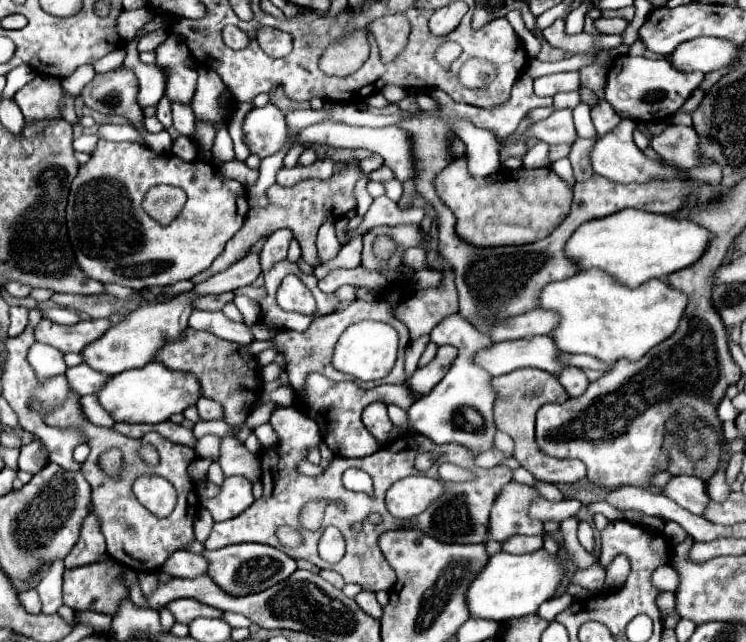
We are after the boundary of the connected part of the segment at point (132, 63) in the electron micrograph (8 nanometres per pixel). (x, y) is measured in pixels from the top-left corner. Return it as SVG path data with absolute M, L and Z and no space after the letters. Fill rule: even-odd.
M137 40L129 42L127 58L123 64L127 68L131 68L139 80L139 94L137 94L139 106L141 108L155 106L163 98L163 92L165 92L165 74L155 64L143 64L137 56L135 44L137 44Z

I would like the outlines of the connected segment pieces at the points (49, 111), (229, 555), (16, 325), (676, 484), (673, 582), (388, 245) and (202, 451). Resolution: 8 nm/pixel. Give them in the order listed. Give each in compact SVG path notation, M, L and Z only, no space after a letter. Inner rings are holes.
M35 76L13 96L27 122L33 118L41 120L61 116L59 110L55 110L55 102L59 102L59 98L61 90L55 92L55 78L51 76Z
M233 544L233 546L213 550L213 552L205 550L201 556L209 564L209 568L207 568L209 578L217 586L221 586L221 590L225 590L227 594L233 594L233 596L259 594L261 590L267 590L269 586L283 582L285 578L289 578L293 574L293 570L297 570L293 558L289 558L279 548L265 546L265 544Z
M19 306L19 308L11 308L11 326L9 326L9 336L15 338L17 334L21 334L27 326L27 308Z
M673 476L663 488L663 494L697 516L701 516L705 506L709 504L705 482L695 476Z
M663 566L663 568L655 570L653 584L657 584L657 588L661 588L661 590L675 592L679 588L679 574L671 566Z
M379 236L377 240L375 240L375 256L377 258L381 258L381 260L387 260L389 256L391 256L391 252L393 252L393 242L387 238L387 236Z
M206 435L197 440L197 456L199 458L211 458L215 460L219 456L219 446L221 444L221 438L215 435Z

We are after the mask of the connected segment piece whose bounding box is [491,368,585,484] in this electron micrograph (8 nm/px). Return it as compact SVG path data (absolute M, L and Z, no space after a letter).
M519 368L509 374L497 376L491 380L491 386L497 394L497 402L493 406L493 416L495 416L495 426L497 430L509 434L515 442L515 458L523 468L527 468L537 480L545 482L561 482L561 484L575 484L585 478L585 464L581 460L559 460L559 458L549 458L547 454L539 452L535 444L535 414L537 410L547 404L555 402L561 404L569 398L565 388L559 384L557 376L545 372L545 370L535 370L535 368Z

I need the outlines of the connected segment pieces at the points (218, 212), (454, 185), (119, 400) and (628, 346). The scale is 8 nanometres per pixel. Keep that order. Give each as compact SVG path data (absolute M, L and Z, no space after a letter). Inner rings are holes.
M99 140L91 160L79 168L79 174L71 184L67 200L67 232L71 246L75 246L75 260L81 272L89 278L103 284L129 286L133 290L143 290L147 286L171 286L179 280L189 280L211 266L227 240L243 226L249 210L247 198L245 186L236 180L223 180L217 176L217 170L203 160L185 162L173 154L155 154L137 142ZM155 184L179 186L187 194L185 208L167 228L153 222L141 208L143 194Z
M463 158L451 162L437 178L435 178L435 188L439 198L451 208L451 212L457 218L457 234L473 242L475 246L509 246L509 244L531 244L537 242L545 236L549 236L569 214L571 202L573 202L573 190L565 180L561 180L551 168L537 168L537 170L527 170L519 168L517 172L513 170L499 170L497 174L485 176L485 178L475 178L469 174L467 164Z
M149 362L145 368L133 368L111 376L109 382L105 382L105 386L97 392L97 400L111 414L111 418L115 418L115 422L129 424L165 422L171 414L183 412L189 404L195 404L199 396L201 388L193 374L167 370L159 362Z
M593 268L545 286L537 308L557 312L559 324L549 336L561 352L589 354L605 362L617 362L621 358L639 360L653 346L669 338L681 320L685 304L685 294L671 288L665 280L649 280L637 288L627 288L617 284L609 274Z

